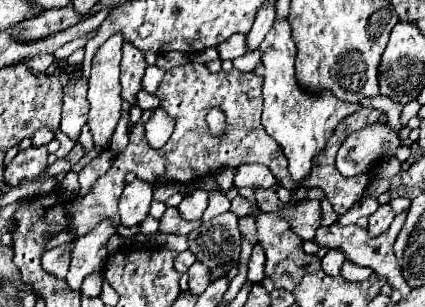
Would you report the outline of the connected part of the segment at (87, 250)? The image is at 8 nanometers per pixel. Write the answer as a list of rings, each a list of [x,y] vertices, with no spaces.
[[[105,218],[91,232],[73,240],[71,268],[65,278],[69,282],[69,288],[79,290],[79,286],[87,274],[103,268],[103,264],[107,260],[105,246],[113,234],[117,234],[117,226],[113,226],[113,222],[109,218]]]

